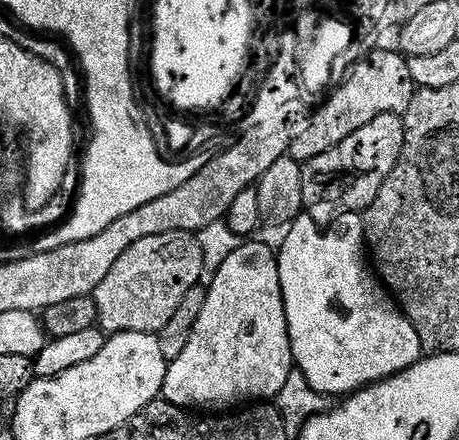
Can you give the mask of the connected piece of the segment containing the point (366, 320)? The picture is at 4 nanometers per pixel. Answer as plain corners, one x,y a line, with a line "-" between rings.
346,211
339,217
342,218
327,233
322,233
321,227
307,215
298,217
289,226
290,234
278,253
282,298
295,366
317,393
325,393
331,399
345,398
385,377
396,375
424,356
416,327
412,327
409,319
402,314
402,308
376,276
368,260
363,214

